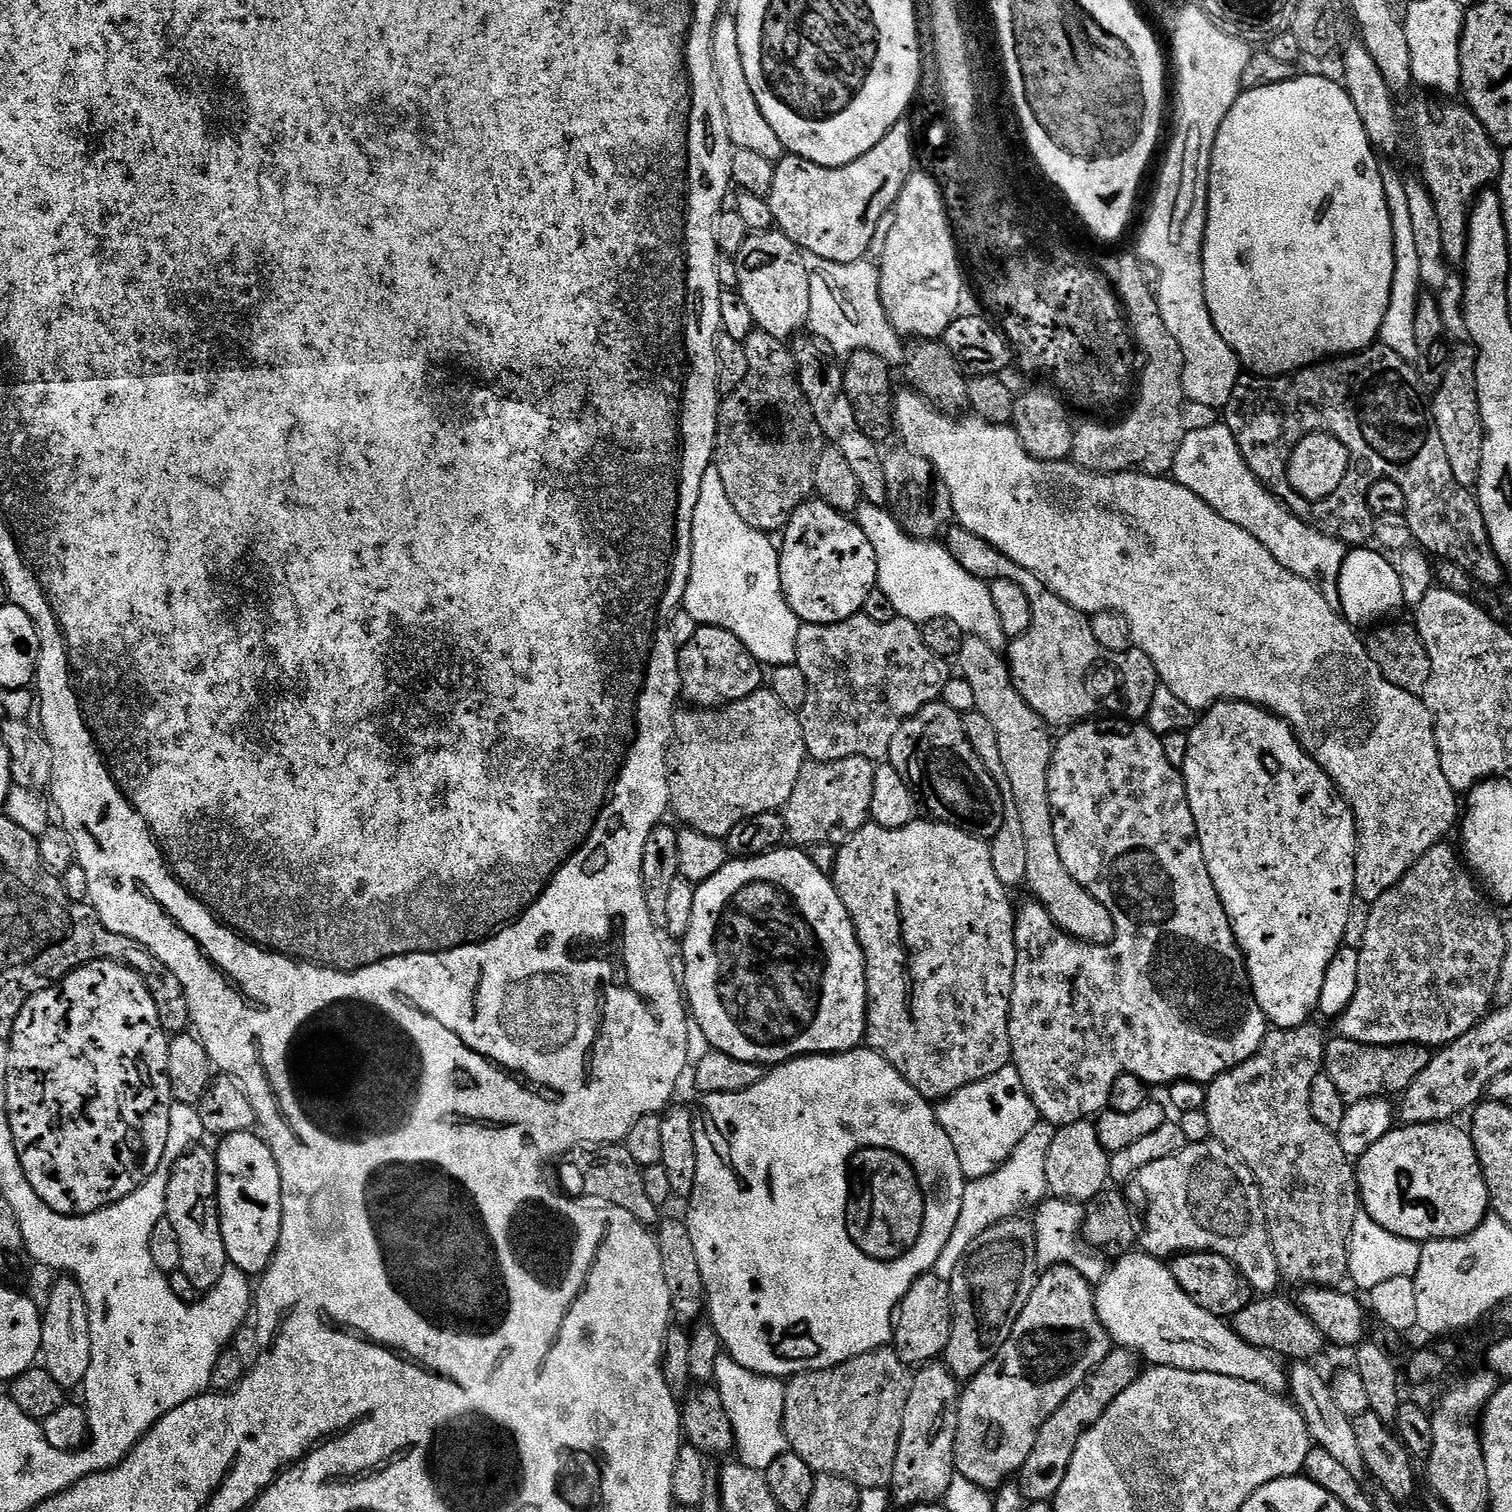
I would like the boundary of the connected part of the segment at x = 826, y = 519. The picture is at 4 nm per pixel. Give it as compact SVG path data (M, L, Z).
M809 498L788 517L782 529L783 536L784 541L778 544L780 581L786 602L800 621L806 624L837 624L863 609L867 594L877 587L876 555L874 546L870 546L870 538L866 538L851 515L840 512L825 500Z

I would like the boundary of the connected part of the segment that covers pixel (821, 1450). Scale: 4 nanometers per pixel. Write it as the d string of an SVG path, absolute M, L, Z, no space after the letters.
M890 1346L876 1347L870 1349L864 1354L858 1354L845 1361L844 1364L838 1364L835 1368L822 1368L817 1372L802 1372L793 1375L787 1381L784 1390L784 1435L788 1438L791 1451L800 1455L800 1457L812 1467L812 1471L819 1473L830 1473L832 1475L841 1476L844 1479L852 1481L859 1485L861 1489L866 1488L883 1488L891 1485L892 1475L894 1474L894 1461L897 1458L898 1438L896 1432L902 1430L902 1413L904 1412L906 1398L909 1397L909 1390L912 1388L913 1373L902 1362L896 1350Z

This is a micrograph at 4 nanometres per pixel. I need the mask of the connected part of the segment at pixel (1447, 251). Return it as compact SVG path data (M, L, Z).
M1459 103L1434 105L1432 116L1418 117L1416 125L1412 128L1413 134L1416 135L1416 156L1420 159L1419 175L1434 198L1434 206L1438 210L1438 222L1442 222L1444 256L1452 266L1463 265L1468 245L1468 213L1481 189L1499 177L1502 159L1501 149L1492 135L1484 129L1482 122L1478 122L1478 118L1467 103Z

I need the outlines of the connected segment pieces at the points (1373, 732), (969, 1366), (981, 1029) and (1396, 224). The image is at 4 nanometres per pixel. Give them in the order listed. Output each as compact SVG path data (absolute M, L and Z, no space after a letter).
M909 390L910 392L900 392L897 391L894 396L894 428L895 431L900 431L900 436L905 445L911 448L915 452L920 452L927 458L929 462L936 468L936 473L944 479L944 484L948 487L948 493L952 499L952 511L954 513L955 521L974 534L978 534L982 539L987 541L988 544L994 545L996 549L1000 552L1005 552L1010 559L1020 566L1025 567L1026 570L1034 571L1040 576L1040 581L1045 584L1048 589L1054 594L1058 594L1066 602L1070 602L1072 606L1078 609L1080 612L1085 614L1095 614L1097 612L1102 612L1105 610L1111 610L1113 612L1121 612L1123 616L1128 620L1128 625L1130 626L1130 634L1132 635L1132 644L1135 647L1140 648L1146 653L1149 658L1154 662L1156 667L1156 674L1161 685L1167 687L1173 692L1175 698L1178 698L1181 705L1186 709L1188 708L1200 708L1199 710L1207 710L1212 707L1213 704L1221 700L1234 700L1242 699L1246 700L1252 704L1258 704L1268 709L1269 712L1275 713L1276 716L1281 716L1282 719L1287 720L1288 724L1291 726L1292 731L1295 732L1296 737L1300 739L1300 744L1303 745L1304 749L1308 751L1311 756L1326 770L1326 774L1333 780L1338 786L1338 790L1343 794L1345 798L1348 799L1348 805L1352 808L1352 813L1356 819L1356 890L1357 893L1363 899L1371 902L1380 895L1382 895L1386 889L1393 888L1393 886L1400 881L1401 876L1404 875L1406 871L1406 866L1411 865L1413 859L1420 856L1426 850L1430 850L1432 845L1439 844L1445 839L1444 836L1448 831L1455 829L1458 824L1458 804L1456 808L1456 800L1458 800L1458 794L1450 786L1450 782L1446 782L1446 774L1442 774L1442 762L1440 761L1440 755L1438 754L1438 746L1436 745L1436 728L1432 724L1432 715L1430 710L1424 705L1423 699L1417 693L1407 692L1404 688L1399 688L1394 686L1394 682L1390 682L1382 674L1382 670L1378 670L1378 666L1370 658L1368 653L1368 645L1359 636L1357 629L1353 625L1349 624L1347 619L1330 602L1326 602L1326 598L1322 598L1322 594L1316 587L1310 583L1308 580L1304 580L1298 574L1294 574L1290 570L1286 570L1277 562L1274 558L1274 554L1270 554L1270 550L1266 550L1266 546L1262 546L1262 542L1258 542L1258 538L1254 538L1254 534L1247 532L1242 526L1230 522L1230 518L1222 517L1218 514L1218 511L1212 509L1210 505L1206 503L1194 490L1187 489L1186 486L1180 485L1175 478L1169 478L1164 474L1153 474L1148 470L1129 470L1127 472L1090 472L1087 468L1081 468L1079 464L1073 462L1071 459L1066 460L1039 460L1038 458L1031 456L1030 453L1025 450L1022 442L1018 438L1016 429L1009 426L1008 424L992 424L989 420L981 420L979 416L975 414L968 414L965 420L956 420L955 415L949 414L948 412L941 410L936 406L936 404L929 401L929 399L920 394L916 390Z
M1009 1218L990 1226L978 1238L970 1242L966 1254L956 1264L956 1269L950 1281L952 1290L952 1329L950 1342L942 1357L943 1363L951 1369L952 1375L961 1382L967 1382L976 1376L991 1362L997 1348L1012 1332L1012 1327L1020 1311L1026 1306L1028 1293L1034 1283L1034 1272L1028 1267L1034 1264L1036 1257L1035 1230L1026 1219Z
M917 818L911 824L906 824L901 828L887 828L881 824L867 823L864 827L856 832L851 833L847 837L848 840L844 845L836 848L836 864L831 870L832 883L836 885L838 894L842 898L842 902L846 906L846 910L850 914L850 918L856 927L858 934L858 942L862 946L862 954L864 955L864 965L866 966L866 986L868 987L868 1030L866 1040L875 1051L880 1052L884 1057L897 1068L909 1082L911 1082L918 1094L922 1094L929 1102L939 1102L945 1096L953 1096L959 1088L966 1087L967 1084L978 1082L982 1078L986 1078L990 1074L994 1074L1002 1068L1009 1067L1012 1059L1012 1047L1010 1046L1010 1034L1008 1033L1008 1015L1010 1014L1010 994L1014 986L1014 966L1016 965L1016 943L1014 942L1014 930L1016 929L1016 908L1010 897L1009 889L1004 887L1002 882L998 882L998 874L994 874L994 862L990 858L990 850L988 849L989 841L987 839L979 840L979 835L973 834L967 827L957 826L951 822L943 820Z
M1381 167L1382 186L1386 190L1386 206L1390 210L1390 226L1394 230L1394 272L1390 300L1378 337L1379 343L1386 345L1394 354L1415 361L1418 354L1417 339L1414 338L1415 310L1422 292L1420 271L1418 270L1418 250L1414 238L1408 199L1406 198L1405 177L1396 168Z

